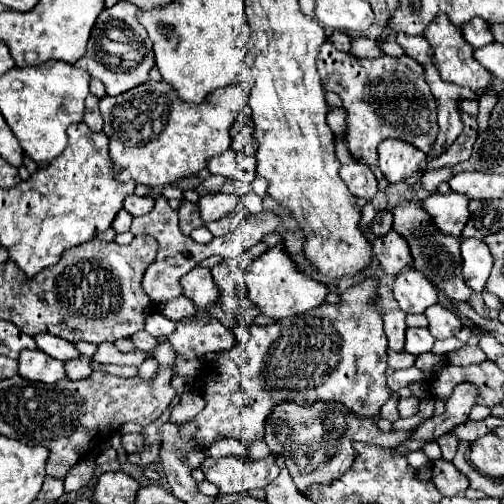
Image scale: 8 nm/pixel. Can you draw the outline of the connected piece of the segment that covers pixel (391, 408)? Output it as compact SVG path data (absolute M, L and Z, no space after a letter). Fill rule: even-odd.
M391 395L389 397L389 401L381 407L381 413L379 413L379 417L381 419L387 419L387 421L397 421L397 401L399 401L399 395Z

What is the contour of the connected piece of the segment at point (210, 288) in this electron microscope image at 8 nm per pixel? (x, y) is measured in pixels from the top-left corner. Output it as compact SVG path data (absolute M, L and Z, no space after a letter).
M193 267L187 275L181 277L183 295L193 301L197 313L209 311L213 301L219 301L219 287L213 283L207 267Z

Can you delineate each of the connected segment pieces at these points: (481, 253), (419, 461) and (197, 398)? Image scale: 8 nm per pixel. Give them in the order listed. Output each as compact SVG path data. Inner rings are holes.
M463 239L461 257L463 257L463 281L475 293L481 293L485 289L485 281L493 267L493 257L487 245L479 239Z
M421 450L409 451L406 458L414 469L420 469L429 462L429 458Z
M189 391L189 393L183 393L179 403L175 405L175 409L171 409L171 415L169 415L169 423L175 423L175 425L181 425L181 423L187 423L191 421L201 409L205 407L203 403L203 397L195 391Z

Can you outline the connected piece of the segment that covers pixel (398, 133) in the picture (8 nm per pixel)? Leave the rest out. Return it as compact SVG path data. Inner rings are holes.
M327 39L321 45L317 65L325 89L341 97L343 109L349 115L345 139L353 159L361 161L363 165L377 165L377 145L389 137L407 141L427 155L433 151L439 131L437 99L425 81L425 67L419 61L409 55L357 59L351 53L337 51Z

